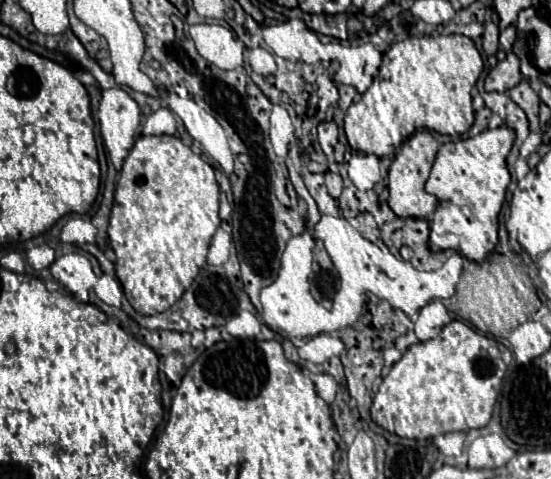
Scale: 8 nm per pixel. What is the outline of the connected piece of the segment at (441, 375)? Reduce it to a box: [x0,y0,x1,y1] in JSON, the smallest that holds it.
[372,321,506,439]

